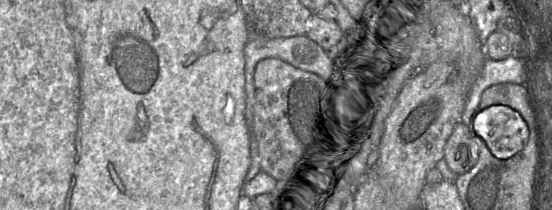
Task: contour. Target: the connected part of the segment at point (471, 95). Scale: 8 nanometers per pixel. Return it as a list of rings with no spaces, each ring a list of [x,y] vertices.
[[[516,54],[502,60],[487,58],[479,77],[468,93],[460,122],[467,126],[470,125],[485,89],[500,83],[522,84],[523,80],[522,62],[516,57]]]

